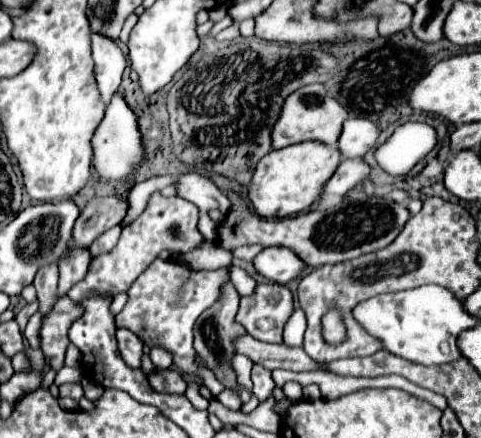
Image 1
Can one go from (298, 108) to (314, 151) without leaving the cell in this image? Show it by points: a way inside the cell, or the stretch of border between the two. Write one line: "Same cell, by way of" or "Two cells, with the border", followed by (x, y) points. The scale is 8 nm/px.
Two cells, with the border (273, 149), (285, 148), (286, 146), (291, 146), (292, 144), (299, 144), (310, 140), (315, 140), (327, 144), (328, 146), (337, 147)

